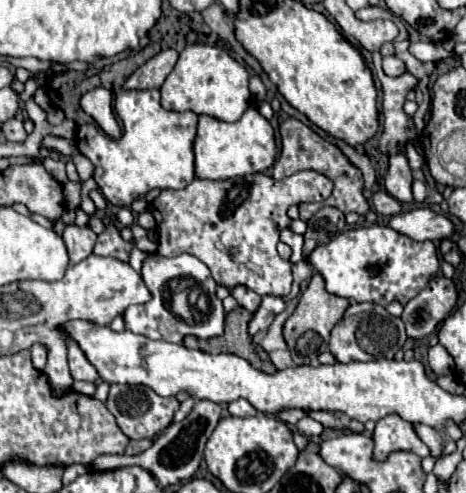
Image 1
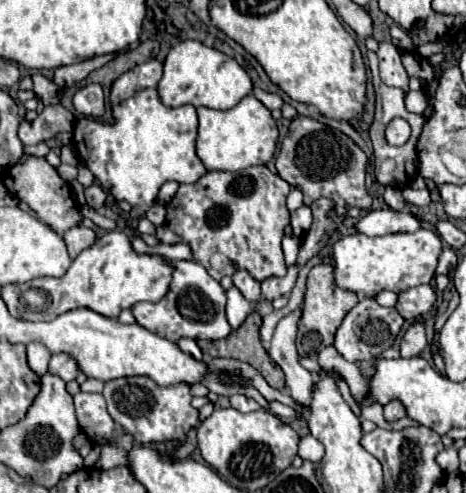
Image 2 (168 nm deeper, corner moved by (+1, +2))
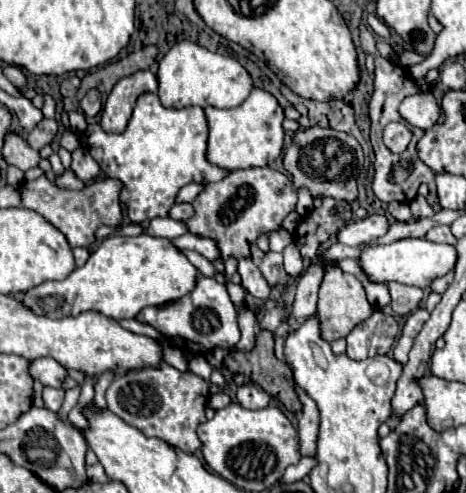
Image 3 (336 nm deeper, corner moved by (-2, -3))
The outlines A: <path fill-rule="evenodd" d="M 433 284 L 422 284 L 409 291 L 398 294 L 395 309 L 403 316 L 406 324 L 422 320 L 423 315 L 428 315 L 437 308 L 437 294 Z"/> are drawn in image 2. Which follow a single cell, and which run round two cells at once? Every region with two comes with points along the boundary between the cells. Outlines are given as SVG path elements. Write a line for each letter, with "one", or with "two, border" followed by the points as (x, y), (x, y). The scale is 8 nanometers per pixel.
A: one

